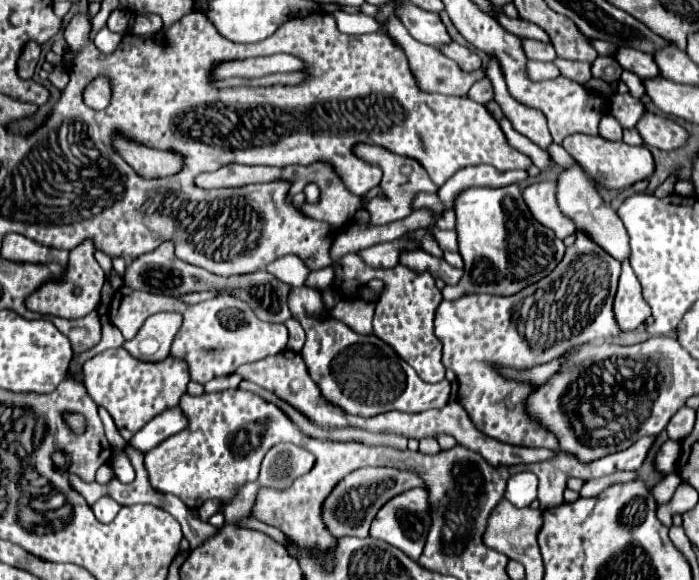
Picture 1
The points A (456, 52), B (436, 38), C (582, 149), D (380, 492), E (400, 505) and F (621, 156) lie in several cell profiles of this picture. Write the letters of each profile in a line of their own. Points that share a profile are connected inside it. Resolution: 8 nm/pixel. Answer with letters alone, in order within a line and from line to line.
A
B
C F
D
E

